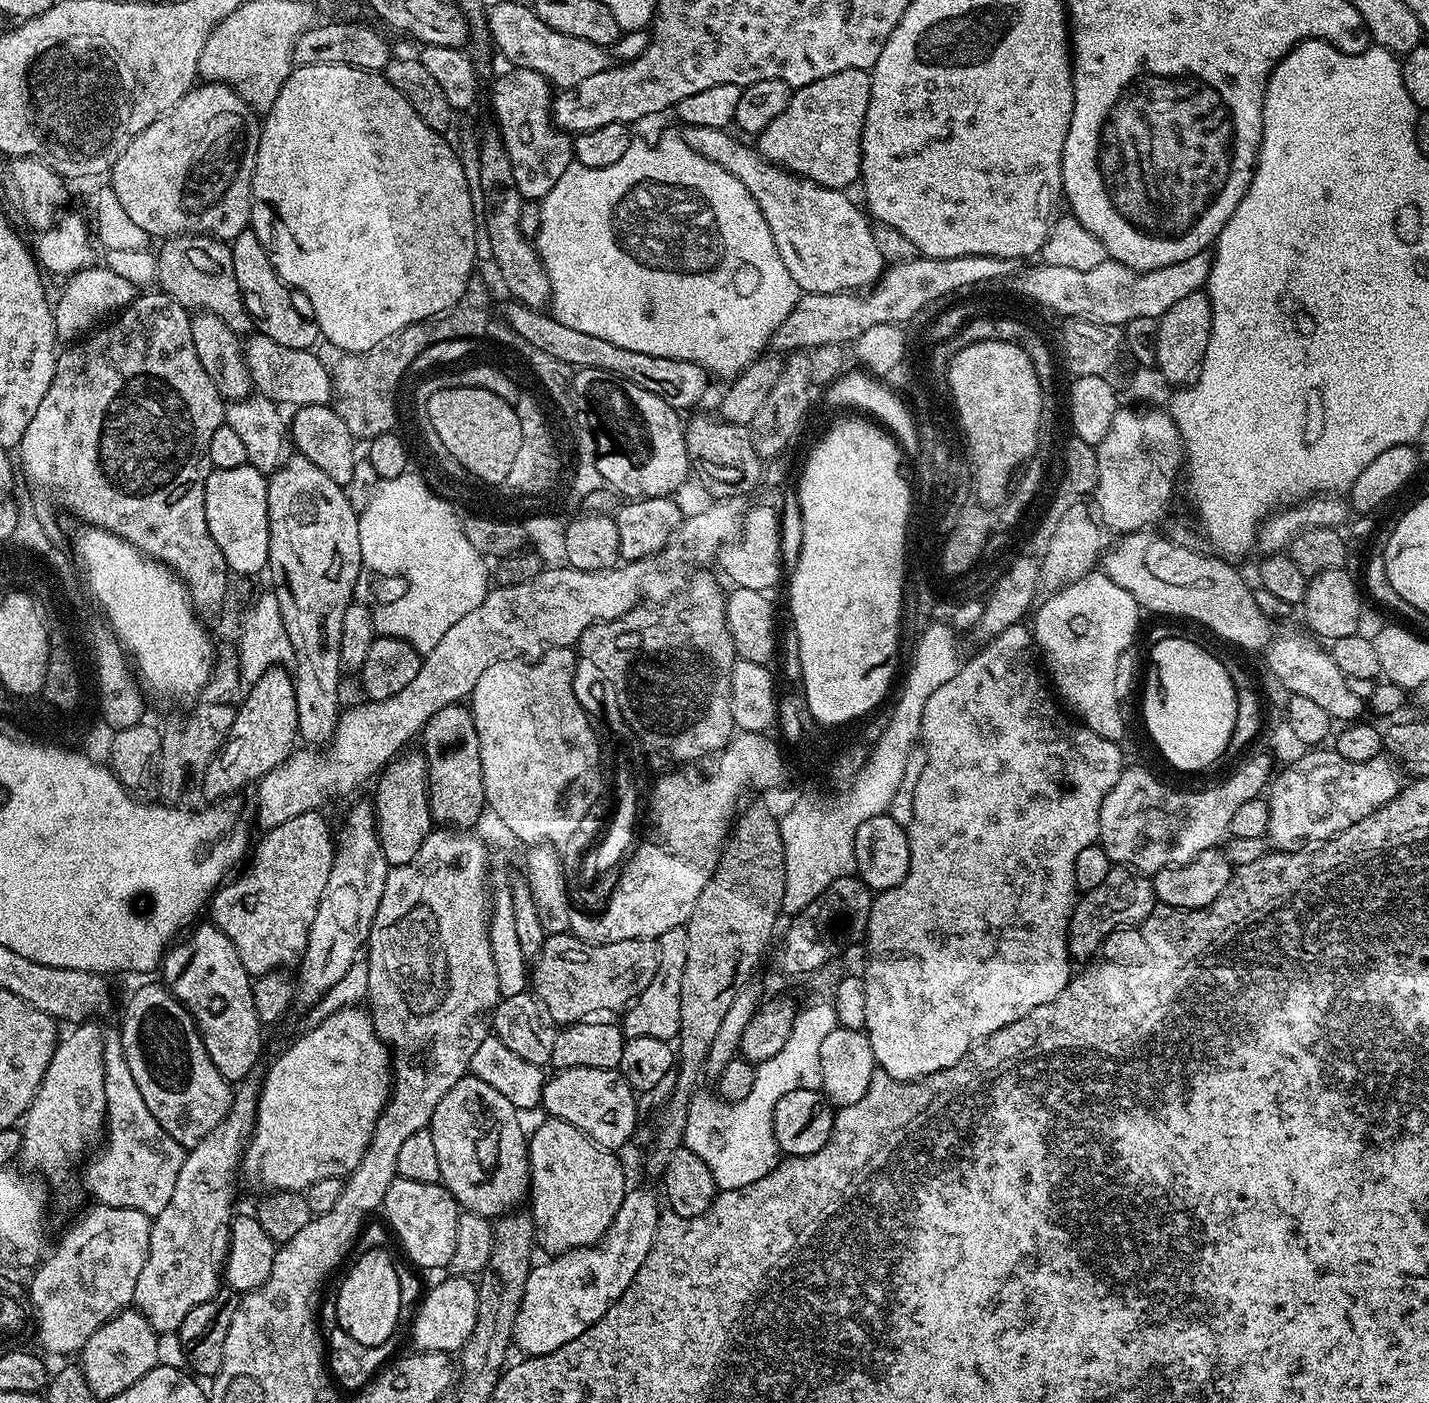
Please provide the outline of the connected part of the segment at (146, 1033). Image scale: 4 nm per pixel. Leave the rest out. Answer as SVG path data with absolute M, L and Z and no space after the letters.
M163 983L144 984L128 1000L124 1008L124 1021L118 1025L122 1050L126 1058L126 1066L130 1066L130 1074L134 1074L134 1082L146 1102L150 1114L158 1118L158 1126L174 1138L184 1149L194 1147L226 1114L232 1109L234 1095L233 1085L210 1062L210 1054L206 1054L206 1046L200 1037L194 1018L188 1013L188 1007L180 1001Z

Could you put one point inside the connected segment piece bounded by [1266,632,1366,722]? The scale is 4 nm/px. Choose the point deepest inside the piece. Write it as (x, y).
(1306, 671)

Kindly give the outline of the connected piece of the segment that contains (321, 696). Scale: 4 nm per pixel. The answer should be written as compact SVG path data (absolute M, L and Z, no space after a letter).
M299 454L289 455L279 468L268 476L268 517L270 518L270 550L268 551L268 567L266 572L267 575L272 575L272 580L276 583L274 593L277 596L279 609L282 612L283 625L286 626L290 645L293 647L291 663L294 665L294 679L296 681L298 736L305 745L320 746L331 740L332 731L336 728L336 717L342 711L342 703L340 704L340 672L342 673L340 643L342 642L343 616L346 614L347 608L354 603L356 583L358 582L358 574L360 573L360 565L362 564L362 546L358 538L360 518L358 511L347 500L345 485L334 482L334 478L322 474L322 470L318 470L318 466L314 466L314 462L310 462L310 458Z

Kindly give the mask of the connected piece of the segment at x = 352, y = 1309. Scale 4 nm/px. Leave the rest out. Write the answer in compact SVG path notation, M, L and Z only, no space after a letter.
M383 1248L360 1252L336 1292L335 1327L367 1348L387 1345L400 1320L400 1276L389 1252Z

